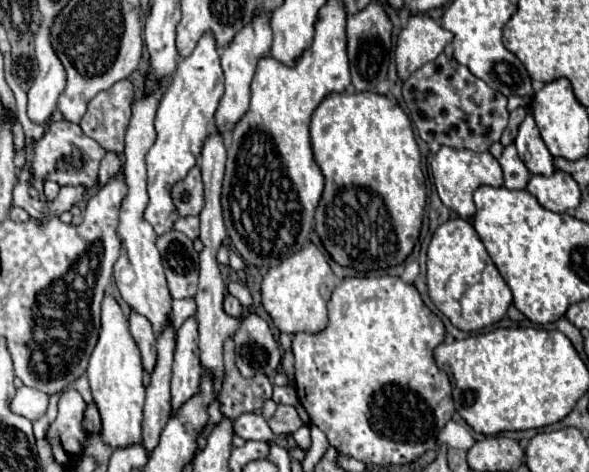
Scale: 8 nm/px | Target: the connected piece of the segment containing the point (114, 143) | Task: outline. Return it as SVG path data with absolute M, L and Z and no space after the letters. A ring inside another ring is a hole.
M123 79L111 89L97 93L89 103L87 113L79 121L83 133L93 137L105 151L115 151L121 155L133 101L135 93L129 79Z

